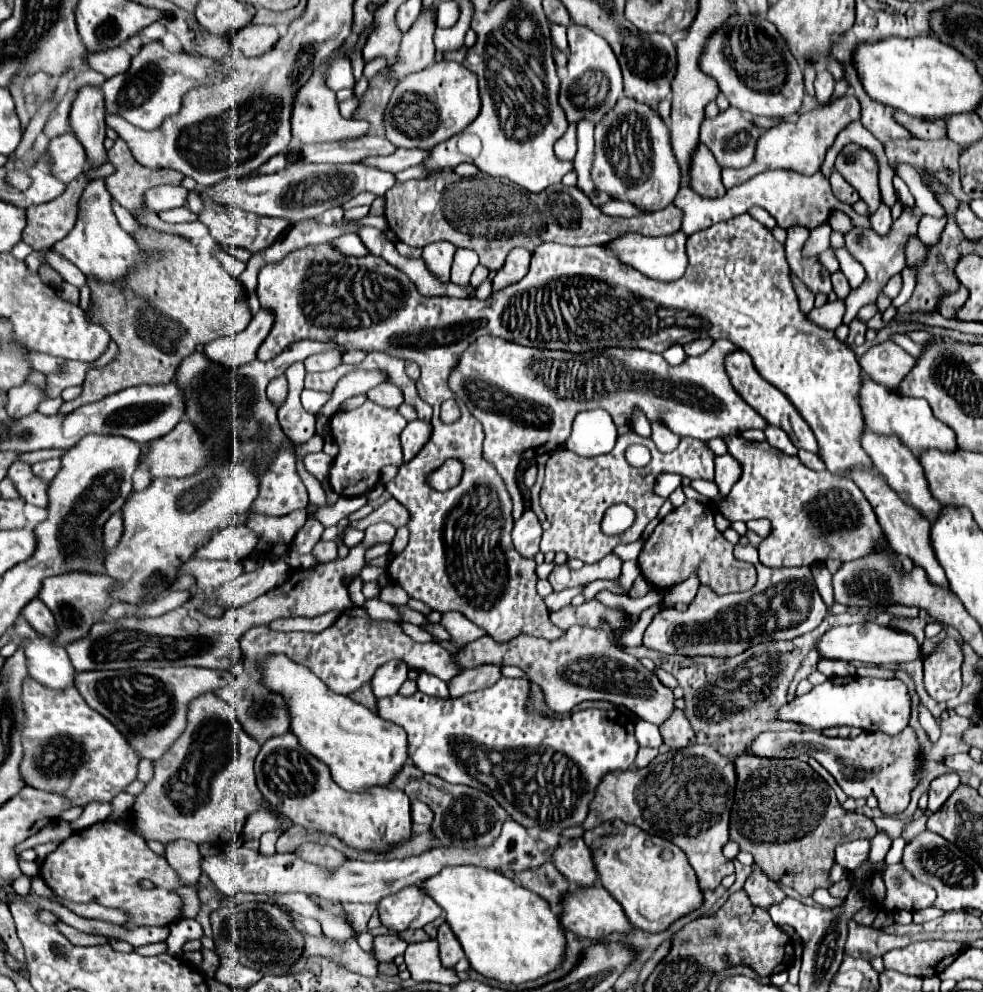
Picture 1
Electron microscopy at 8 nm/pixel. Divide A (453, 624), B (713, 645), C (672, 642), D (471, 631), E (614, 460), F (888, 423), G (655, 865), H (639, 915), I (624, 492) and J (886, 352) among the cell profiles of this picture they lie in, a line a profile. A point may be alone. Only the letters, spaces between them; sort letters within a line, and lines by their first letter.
A D
B C
E I
F
G H
J

